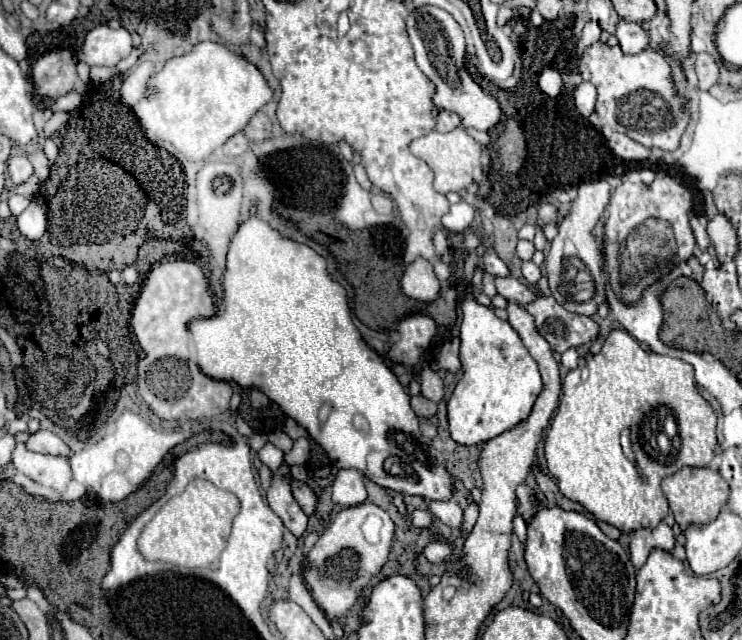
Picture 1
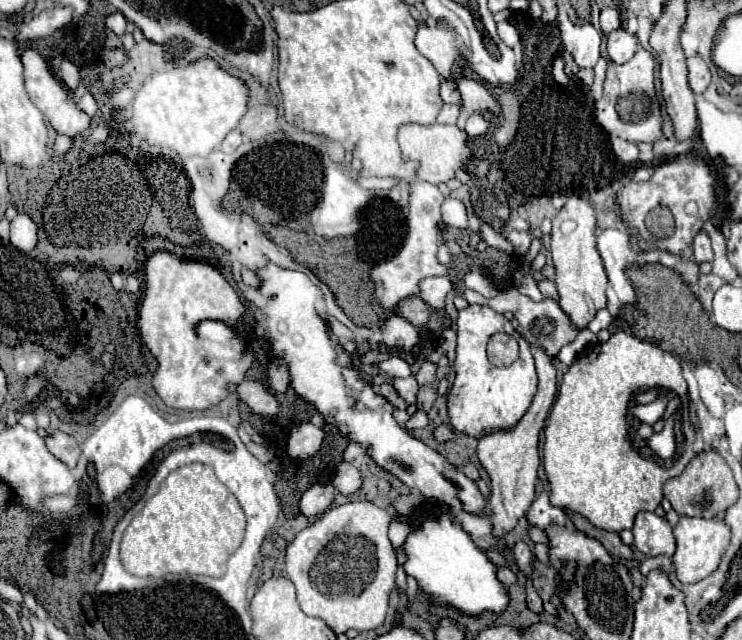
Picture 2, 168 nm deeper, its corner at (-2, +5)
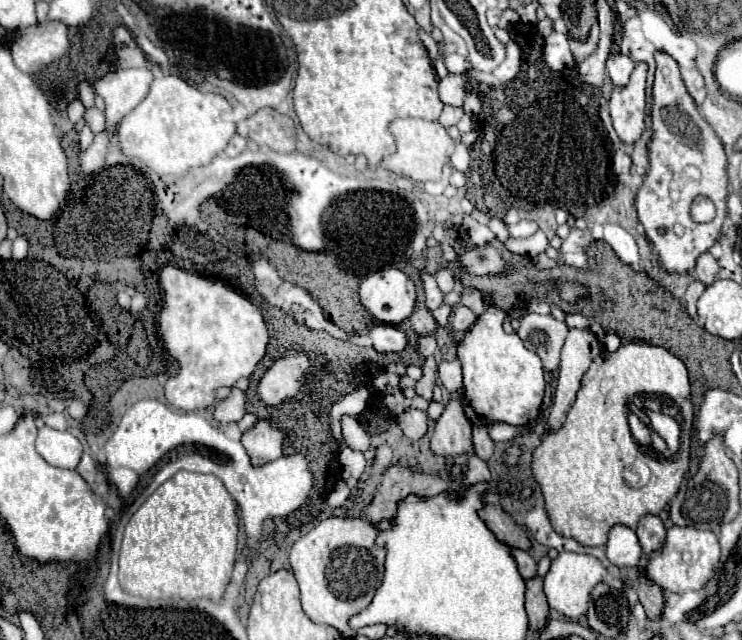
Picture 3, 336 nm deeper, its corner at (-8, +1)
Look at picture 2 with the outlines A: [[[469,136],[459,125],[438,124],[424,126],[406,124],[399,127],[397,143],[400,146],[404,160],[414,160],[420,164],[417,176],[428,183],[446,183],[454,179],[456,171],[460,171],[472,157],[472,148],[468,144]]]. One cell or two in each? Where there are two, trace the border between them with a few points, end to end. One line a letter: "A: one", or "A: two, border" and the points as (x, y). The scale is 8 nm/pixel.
A: one

